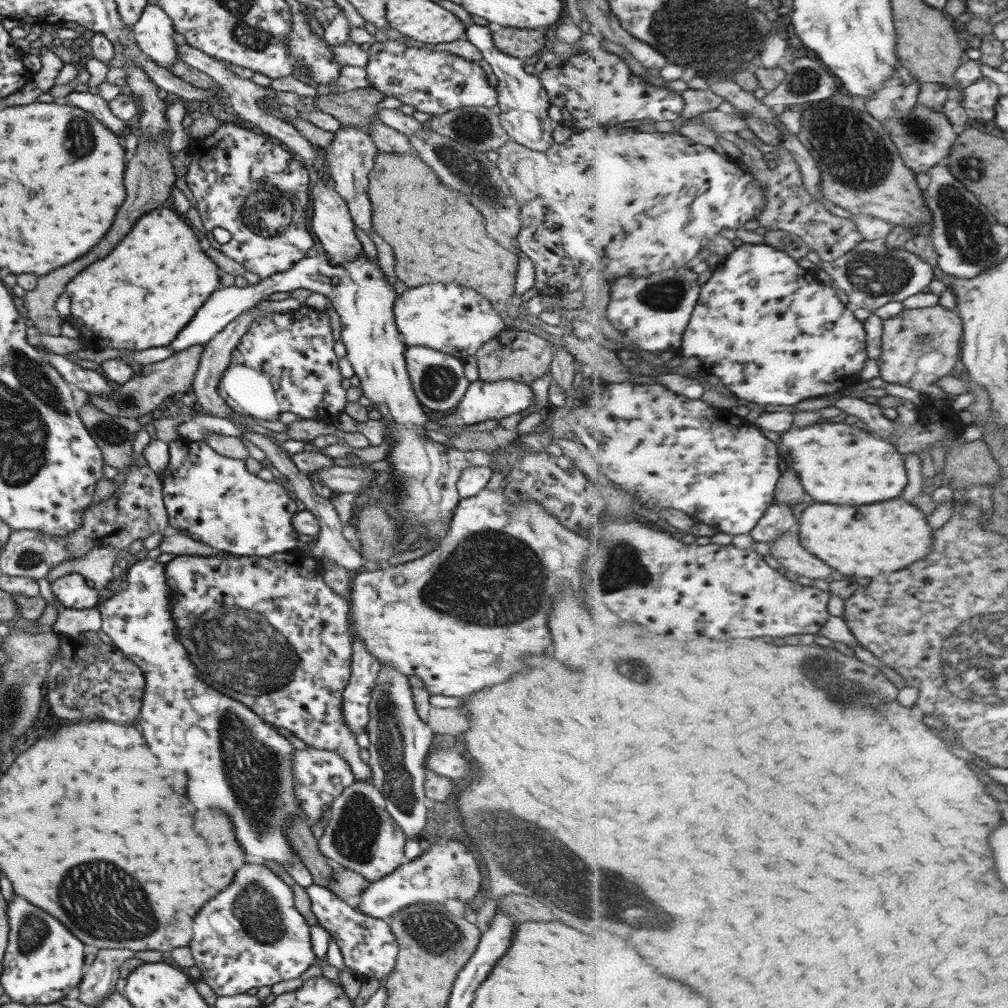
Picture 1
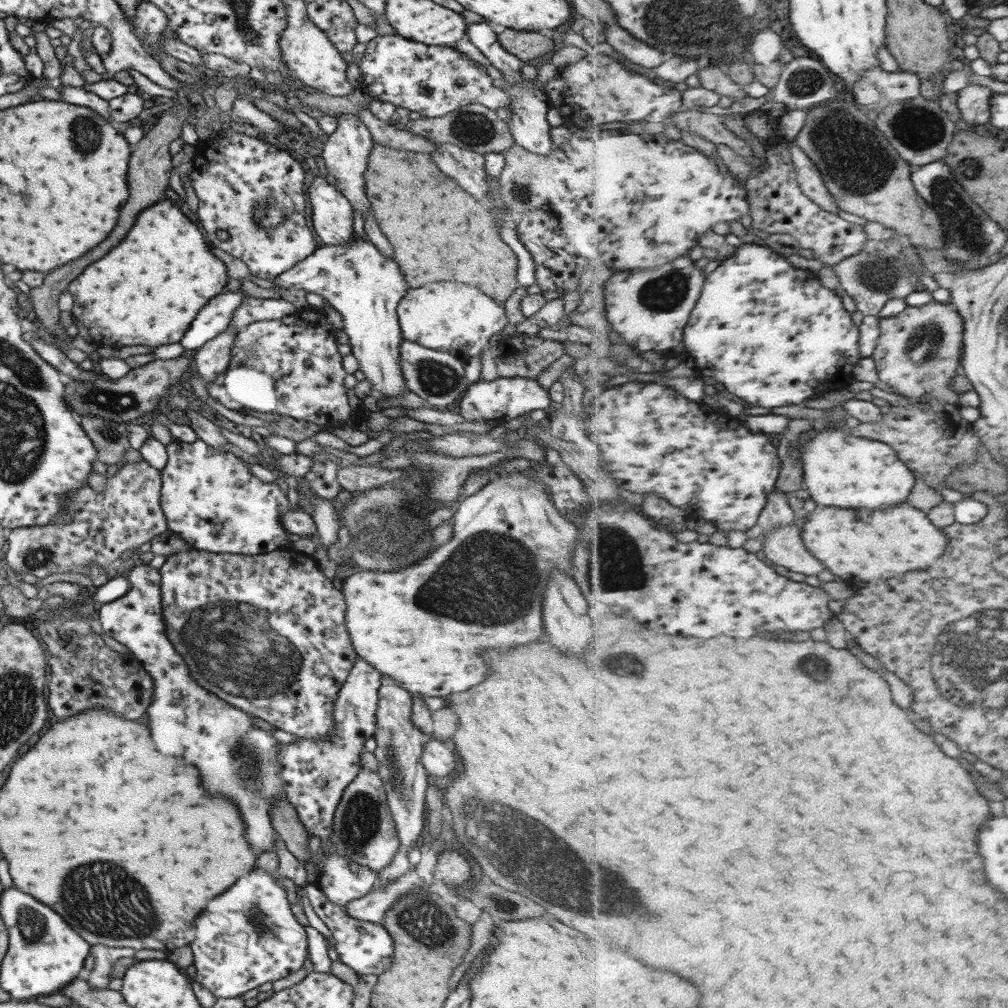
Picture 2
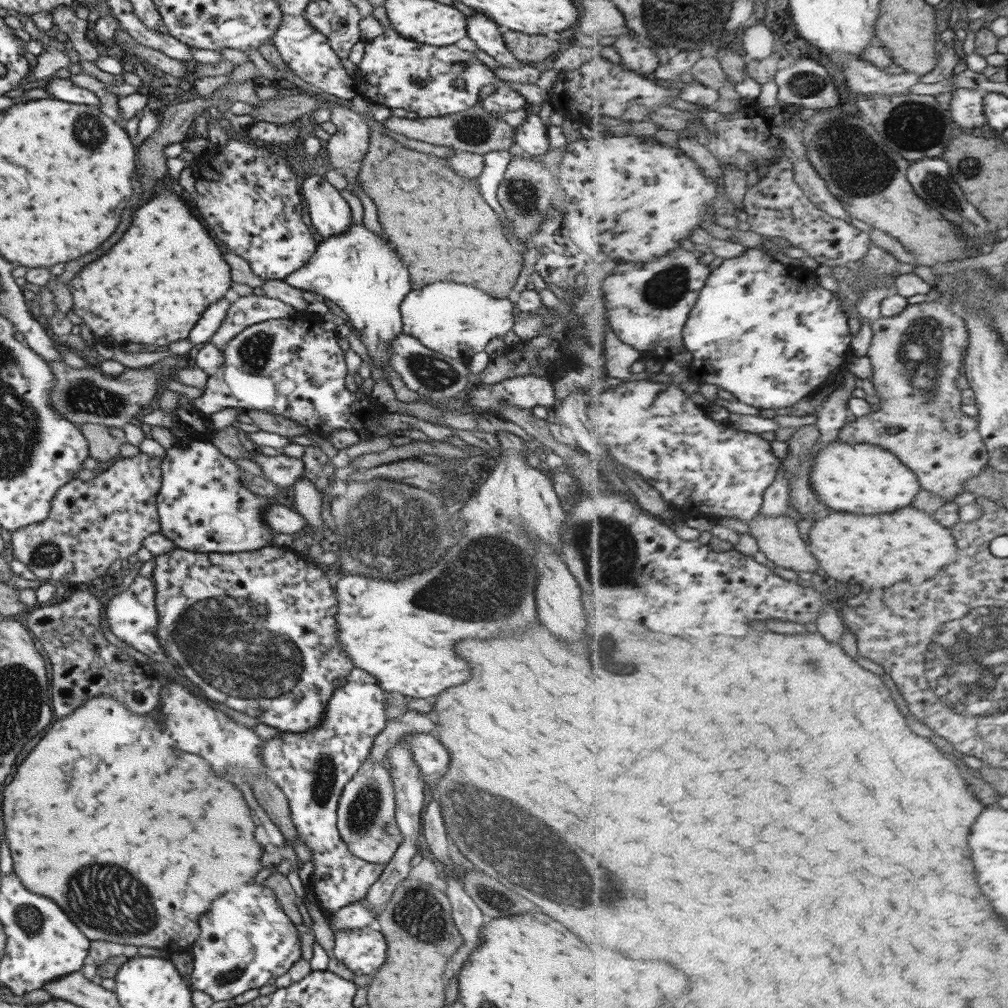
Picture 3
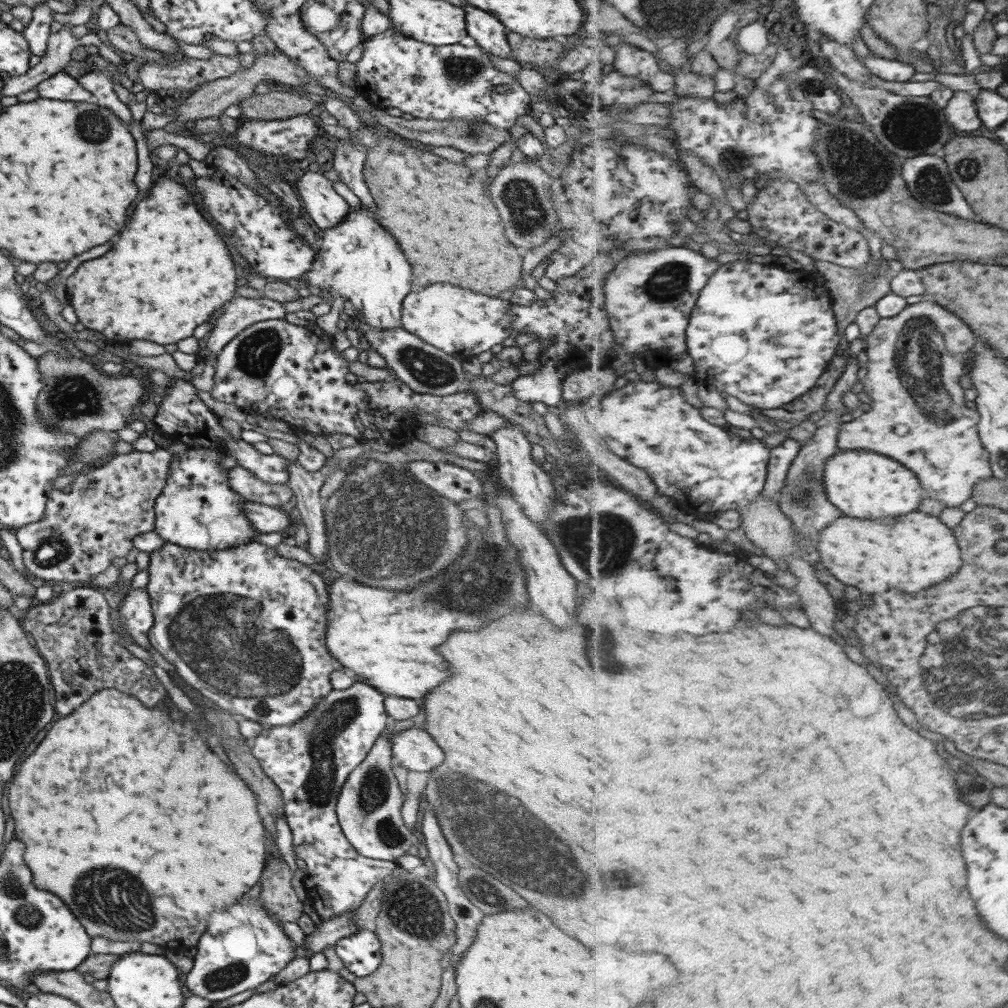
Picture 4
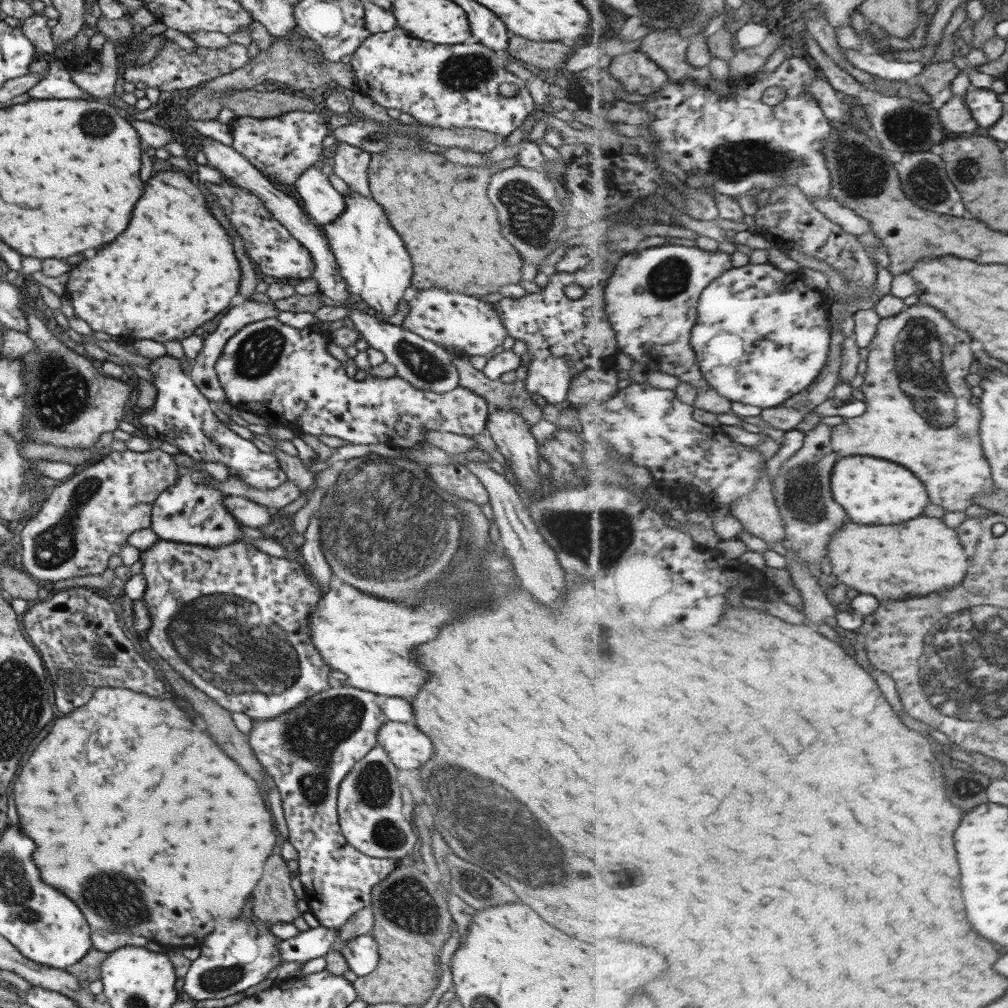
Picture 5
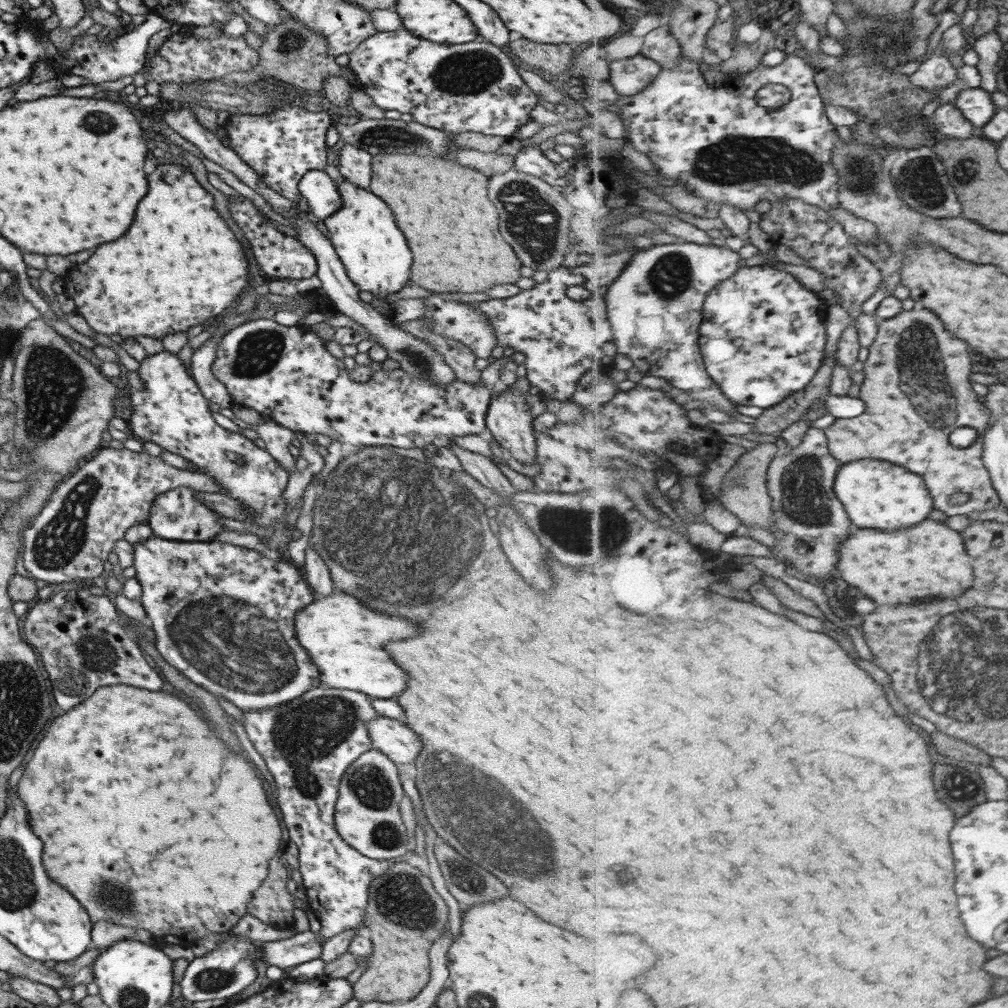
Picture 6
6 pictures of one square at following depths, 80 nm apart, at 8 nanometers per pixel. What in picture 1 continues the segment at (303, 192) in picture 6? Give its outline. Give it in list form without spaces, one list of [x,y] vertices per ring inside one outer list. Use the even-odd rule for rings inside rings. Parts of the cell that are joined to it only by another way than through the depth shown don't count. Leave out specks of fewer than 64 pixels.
[[[317,182],[311,188],[311,232],[319,241],[328,261],[333,264],[341,264],[352,261],[357,255],[364,255],[361,244],[355,237],[354,224],[349,216],[345,201],[335,192],[335,189]]]

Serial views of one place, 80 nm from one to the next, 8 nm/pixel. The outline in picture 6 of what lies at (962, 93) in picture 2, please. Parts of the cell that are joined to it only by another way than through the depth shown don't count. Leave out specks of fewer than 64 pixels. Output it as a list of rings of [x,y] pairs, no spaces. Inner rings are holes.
[[[954,103],[941,104],[933,113],[935,131],[944,134],[949,139],[971,138],[975,125],[967,120],[963,111]]]

